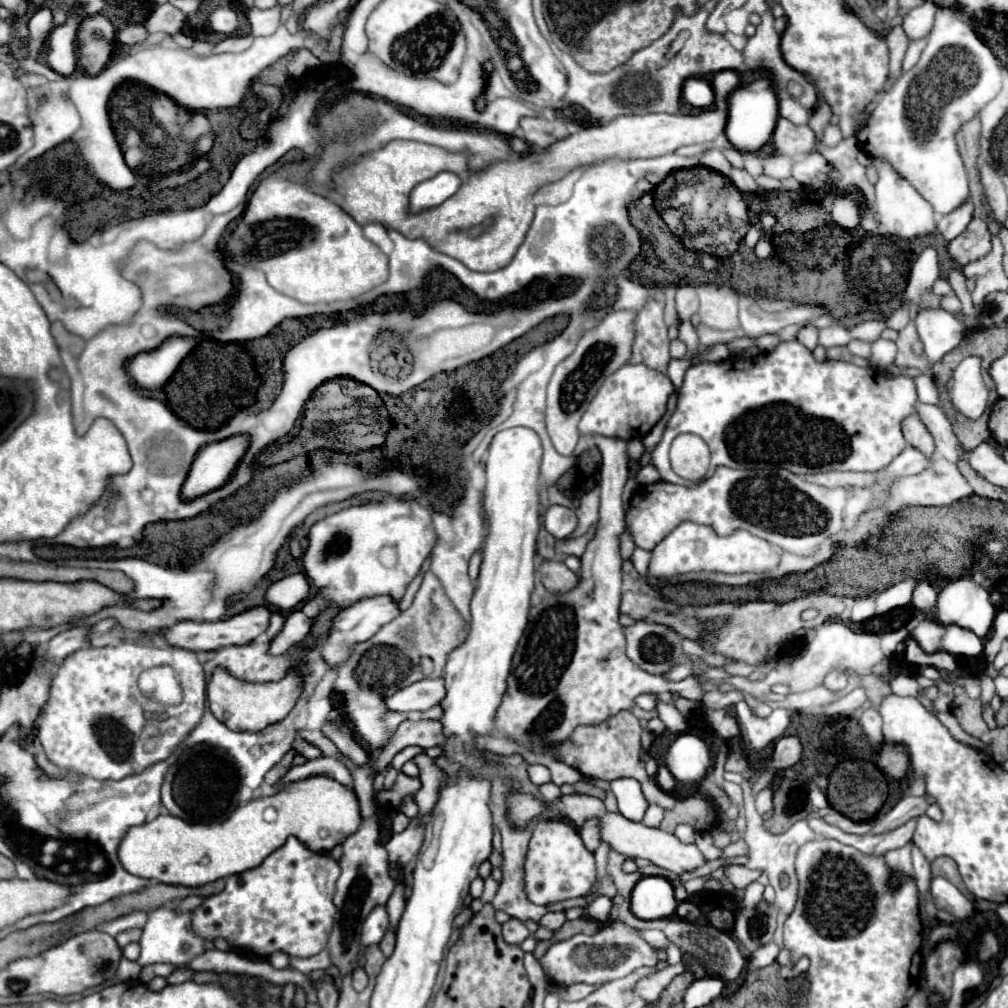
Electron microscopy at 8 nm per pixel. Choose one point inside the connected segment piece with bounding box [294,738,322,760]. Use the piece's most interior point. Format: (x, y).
(304, 748)

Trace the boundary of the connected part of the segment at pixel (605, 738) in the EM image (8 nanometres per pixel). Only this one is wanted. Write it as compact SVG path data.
M620 712L608 720L604 720L598 726L578 726L574 734L556 746L556 754L564 764L576 768L582 772L586 778L596 778L596 780L606 780L612 782L616 778L636 778L642 784L642 792L648 802L656 802L662 808L674 808L676 798L662 792L654 780L648 778L644 770L644 762L640 760L640 736L642 736L642 726L638 718L632 712Z

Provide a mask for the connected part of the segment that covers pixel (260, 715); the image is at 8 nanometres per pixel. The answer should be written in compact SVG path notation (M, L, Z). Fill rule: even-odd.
M302 664L290 668L280 682L244 682L240 678L232 678L226 670L214 670L210 682L206 684L206 702L212 714L226 724L230 730L238 732L258 732L270 724L280 722L294 708L298 696L302 694L300 674Z

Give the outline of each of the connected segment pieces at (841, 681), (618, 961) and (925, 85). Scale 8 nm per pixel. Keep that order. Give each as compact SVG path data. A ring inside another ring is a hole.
M830 672L830 674L826 676L824 684L826 684L828 688L832 688L832 690L842 690L842 688L846 688L848 678L846 678L844 674L840 674L840 672Z
M610 922L610 924L602 926L594 936L576 934L564 942L550 946L550 950L544 954L540 964L542 964L548 980L558 986L568 986L574 982L604 984L604 982L622 978L640 966L656 966L658 952L662 952L662 950L666 950L666 948L650 946L636 928L632 928L624 922Z
M938 8L934 28L928 34L928 44L910 72L890 82L872 110L868 122L858 132L858 144L862 152L886 160L902 178L908 178L912 186L928 200L936 214L950 214L968 200L968 174L962 156L956 146L956 132L964 122L974 118L1002 88L1002 66L992 50L976 36L976 32L962 20L958 20L956 10Z

